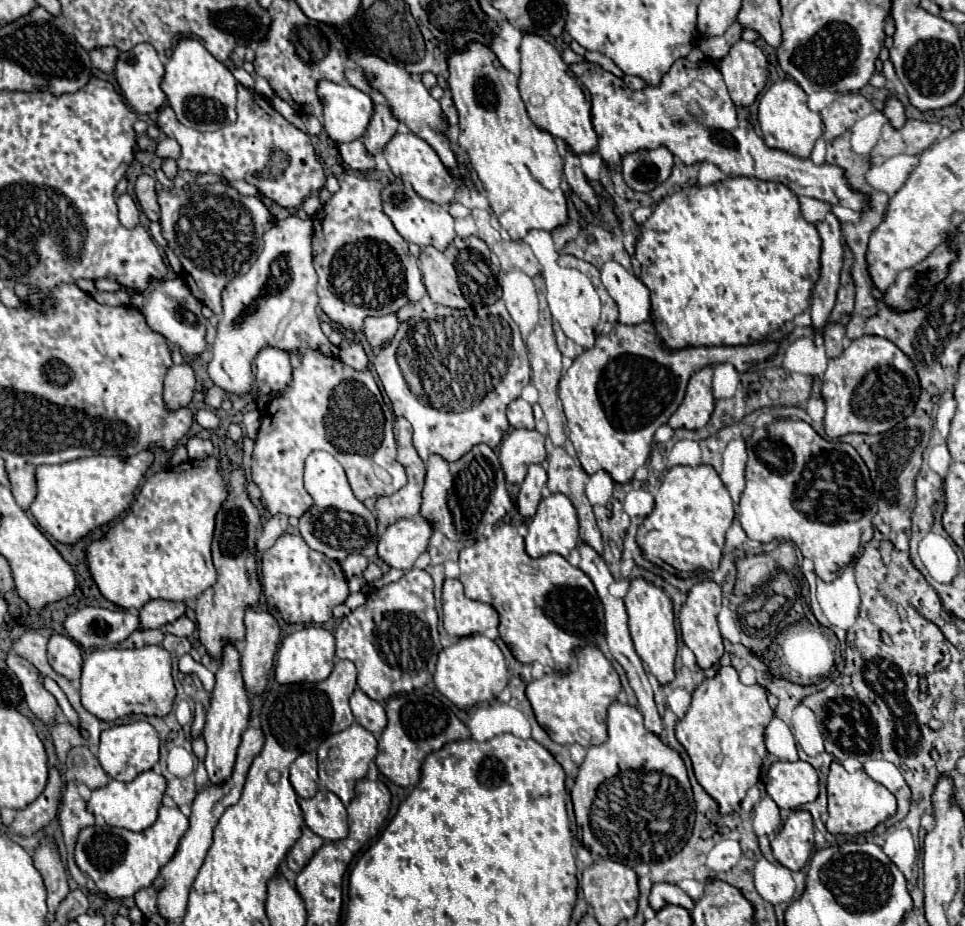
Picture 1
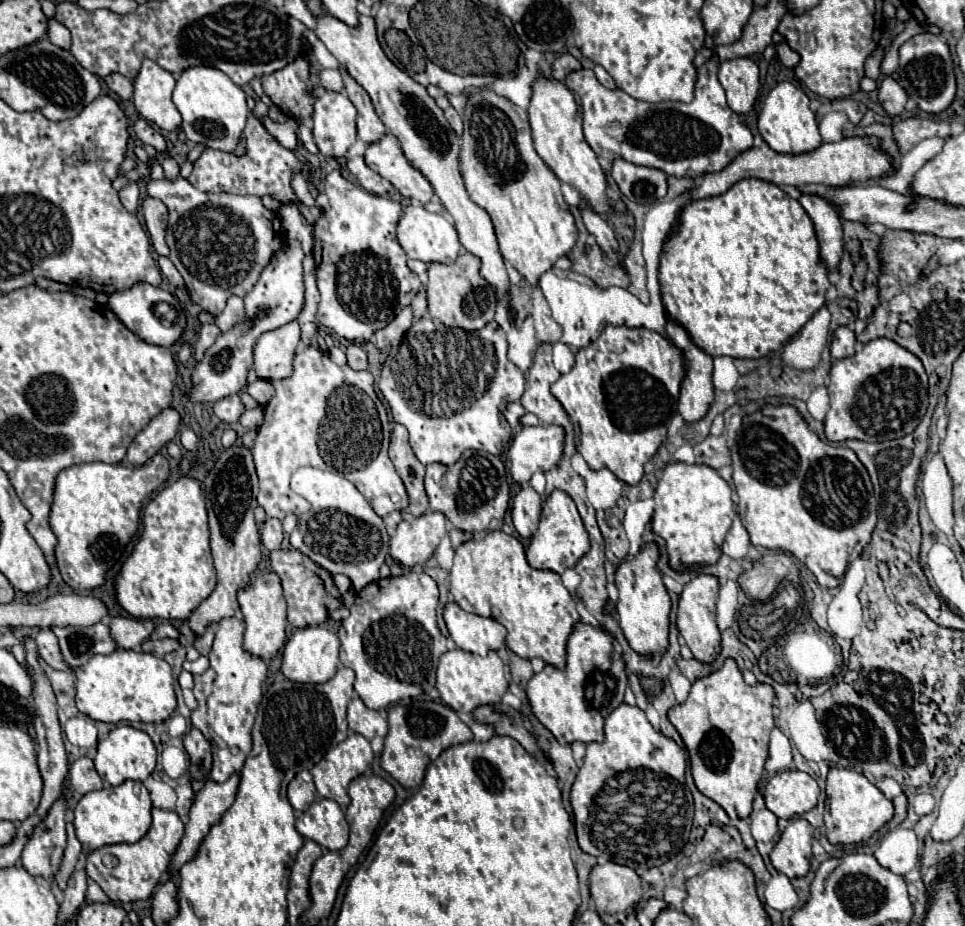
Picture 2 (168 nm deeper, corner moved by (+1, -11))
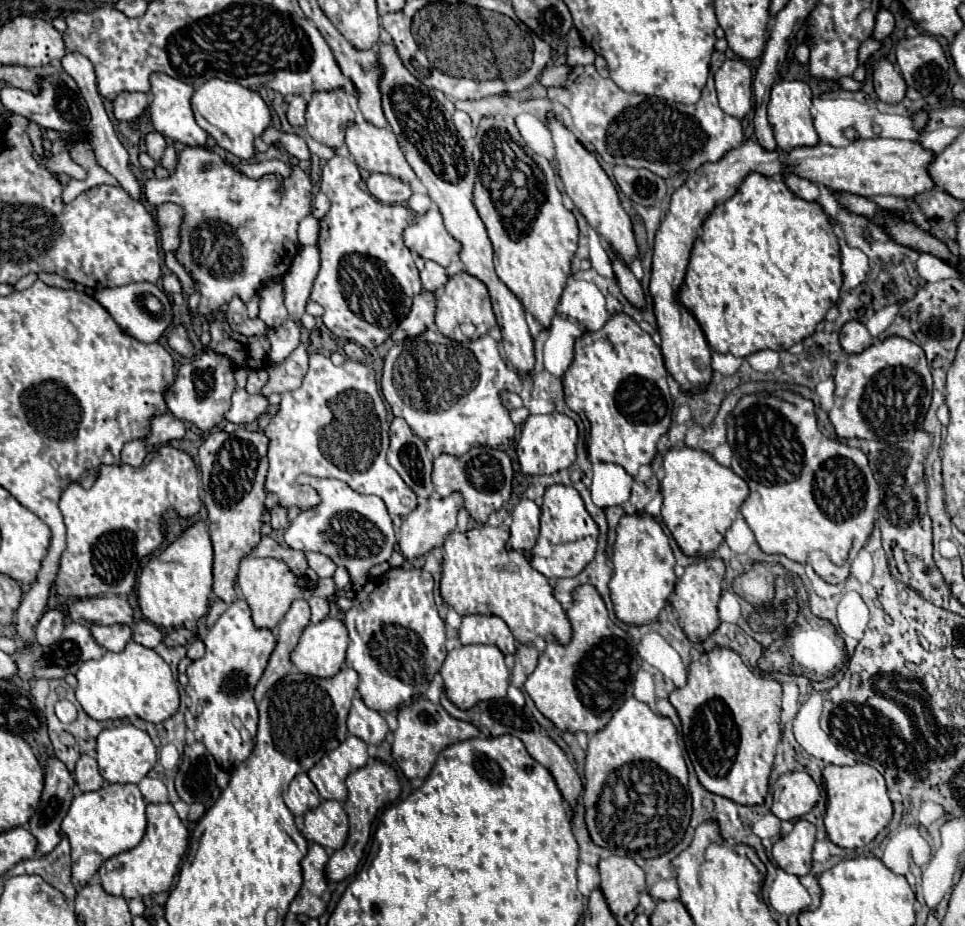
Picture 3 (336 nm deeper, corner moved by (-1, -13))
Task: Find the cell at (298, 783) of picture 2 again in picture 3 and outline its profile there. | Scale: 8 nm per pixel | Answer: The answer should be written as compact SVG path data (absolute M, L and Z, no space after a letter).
M297 774L291 784L289 784L289 790L283 794L285 798L285 804L287 808L301 816L305 812L309 812L311 808L317 808L319 802L321 802L321 796L315 788L315 784L309 780L307 774Z

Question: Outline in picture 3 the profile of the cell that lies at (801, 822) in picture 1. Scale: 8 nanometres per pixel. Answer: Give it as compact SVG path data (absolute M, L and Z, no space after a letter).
M797 820L793 830L773 844L773 858L787 874L805 876L811 870L813 842L815 826L807 820Z

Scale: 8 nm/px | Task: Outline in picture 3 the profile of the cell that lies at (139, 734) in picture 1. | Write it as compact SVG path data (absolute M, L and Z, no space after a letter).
M121 724L115 728L107 728L97 736L97 762L101 776L109 784L127 784L127 782L139 784L147 776L147 772L155 766L157 748L147 732L135 728L133 724Z

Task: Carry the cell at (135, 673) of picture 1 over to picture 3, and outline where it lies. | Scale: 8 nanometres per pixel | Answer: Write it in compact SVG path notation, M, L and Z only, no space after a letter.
M129 642L121 652L105 652L99 660L89 660L77 670L77 702L93 720L123 720L137 716L159 724L179 708L179 690L169 664L137 642Z

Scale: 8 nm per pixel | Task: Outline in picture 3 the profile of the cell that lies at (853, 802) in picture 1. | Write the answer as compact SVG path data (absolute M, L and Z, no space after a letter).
M831 764L831 766L825 766L823 780L827 788L825 828L833 844L841 848L851 848L851 850L865 846L891 822L893 806L887 796L885 780L875 768L867 764L853 764L853 766Z

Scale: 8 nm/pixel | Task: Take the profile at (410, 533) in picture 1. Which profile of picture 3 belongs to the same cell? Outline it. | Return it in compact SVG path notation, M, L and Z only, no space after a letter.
M453 492L451 496L447 498L439 498L439 496L431 496L427 500L419 500L417 508L403 518L403 524L401 524L401 534L399 534L399 548L403 552L403 556L407 560L413 560L413 558L419 558L427 552L431 552L433 548L441 548L445 544L445 538L455 530L455 524L457 524L457 510L461 508L463 504L463 498L461 494Z

